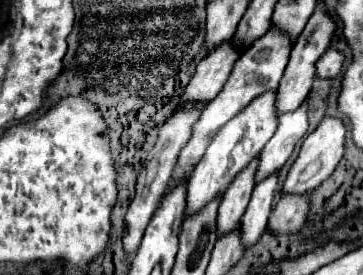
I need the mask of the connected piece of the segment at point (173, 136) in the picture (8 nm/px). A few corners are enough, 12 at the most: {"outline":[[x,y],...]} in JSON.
{"outline":[[186,102],[160,128],[126,214],[124,248],[138,250],[178,152],[206,102]]}

